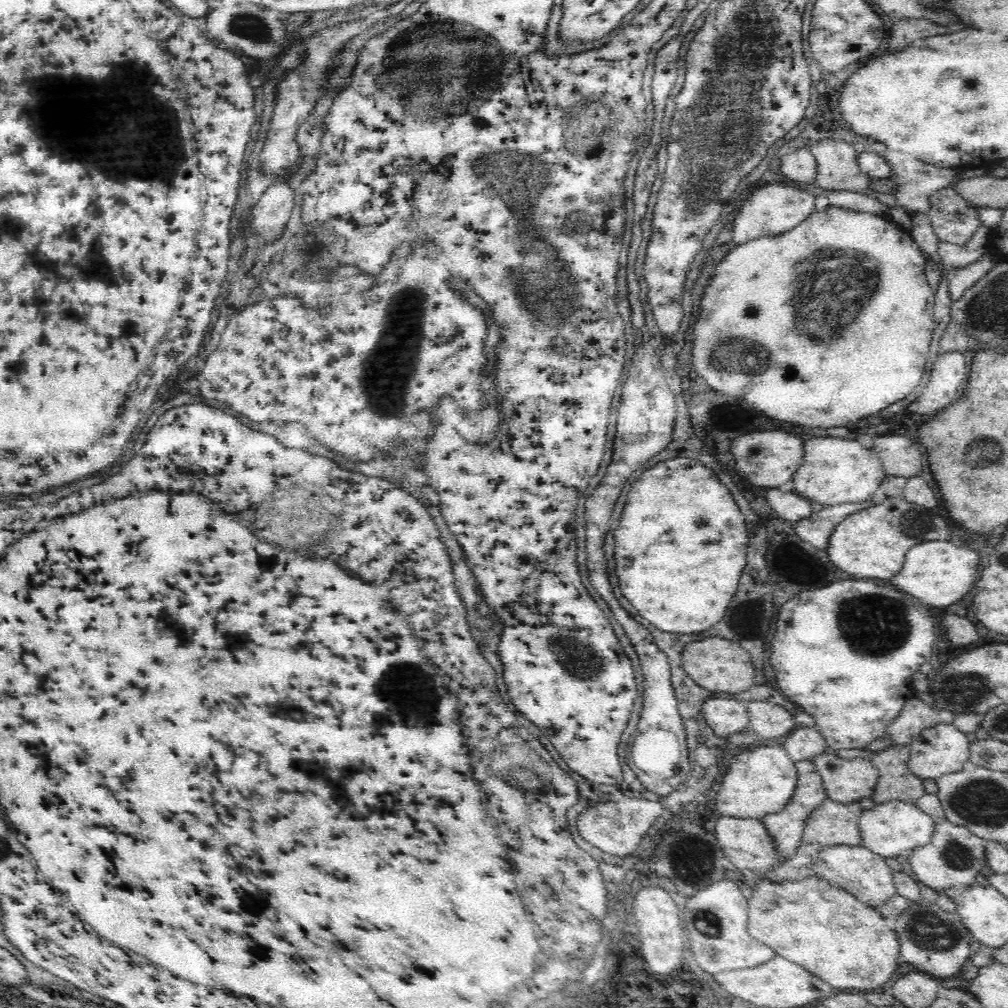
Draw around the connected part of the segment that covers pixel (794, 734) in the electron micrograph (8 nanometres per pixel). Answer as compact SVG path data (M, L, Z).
M812 727L793 729L780 743L795 763L811 761L814 756L824 753L827 746L817 729Z

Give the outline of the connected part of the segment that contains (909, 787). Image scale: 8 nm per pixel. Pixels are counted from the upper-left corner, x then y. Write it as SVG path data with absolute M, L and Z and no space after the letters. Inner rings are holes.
M891 745L870 756L872 764L879 772L871 796L876 805L890 800L916 803L925 793L923 780L908 768L909 751L909 747Z

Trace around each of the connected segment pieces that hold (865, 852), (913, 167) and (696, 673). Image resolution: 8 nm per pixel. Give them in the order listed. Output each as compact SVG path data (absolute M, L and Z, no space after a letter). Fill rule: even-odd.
M836 845L819 852L813 866L820 878L843 888L874 908L896 894L894 872L880 855L862 845Z
M874 143L872 150L884 157L888 164L890 164L890 176L888 176L888 179L894 181L894 192L892 194L895 197L896 206L903 206L903 208L913 210L914 212L929 211L931 207L931 202L929 201L930 194L940 190L940 188L946 188L954 180L954 176L961 173L961 168L940 167L928 164L908 153L890 150L882 143Z
M704 638L690 642L682 652L682 666L696 684L715 694L744 692L754 685L754 668L750 654L740 644L724 638Z

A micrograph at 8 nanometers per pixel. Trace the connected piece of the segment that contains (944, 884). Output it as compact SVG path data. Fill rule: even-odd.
M939 819L936 823L931 842L907 854L914 878L940 892L953 887L964 888L976 882L976 875L986 868L986 840L976 836L970 829L952 824L946 819Z

